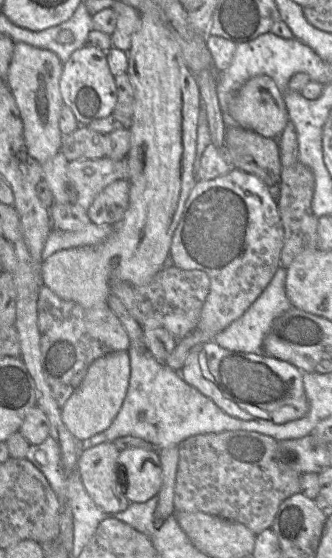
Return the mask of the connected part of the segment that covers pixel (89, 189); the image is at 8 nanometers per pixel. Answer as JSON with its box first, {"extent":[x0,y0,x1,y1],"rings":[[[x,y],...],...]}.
{"extent":[66,159,128,211],"rings":[[[79,159],[68,163],[66,175],[76,190],[76,204],[87,211],[103,188],[116,180],[128,179],[128,165],[126,159]]]}

